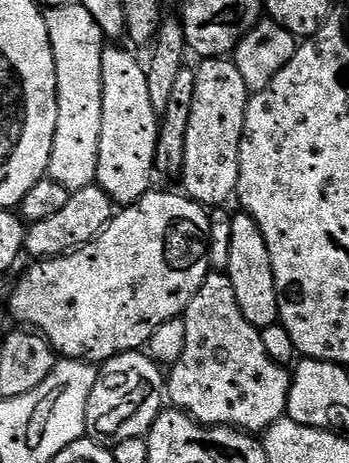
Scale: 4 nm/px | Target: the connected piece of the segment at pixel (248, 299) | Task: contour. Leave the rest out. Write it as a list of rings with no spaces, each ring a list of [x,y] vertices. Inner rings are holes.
[[[237,211],[232,214],[232,218],[231,255],[227,270],[231,287],[235,287],[235,299],[239,299],[239,311],[243,311],[243,319],[247,319],[247,323],[251,323],[256,329],[266,329],[268,325],[278,324],[279,321],[271,255],[267,255],[267,243],[263,239],[263,231],[259,231],[259,223],[255,223],[249,213]]]

